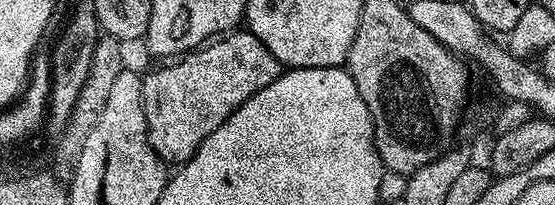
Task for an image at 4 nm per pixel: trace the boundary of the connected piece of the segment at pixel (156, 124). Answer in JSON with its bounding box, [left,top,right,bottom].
[141,30,283,166]

